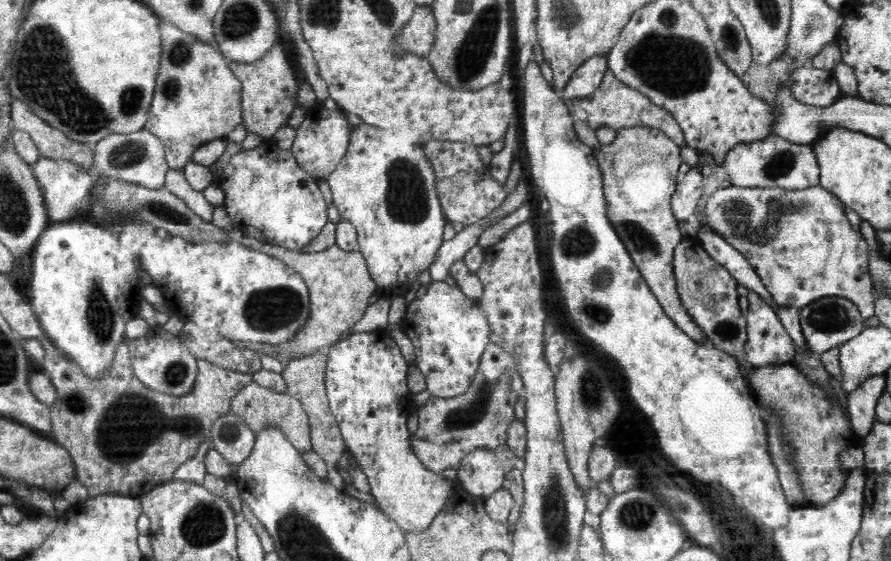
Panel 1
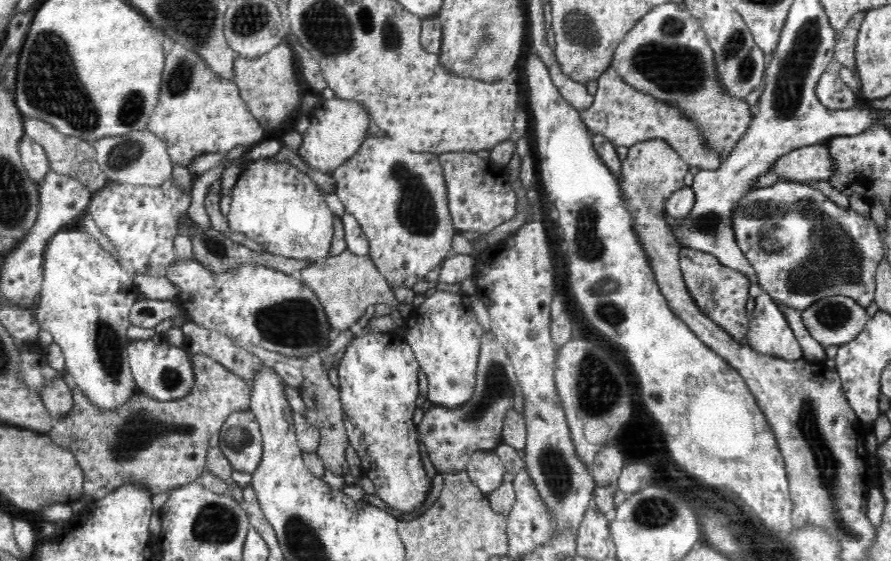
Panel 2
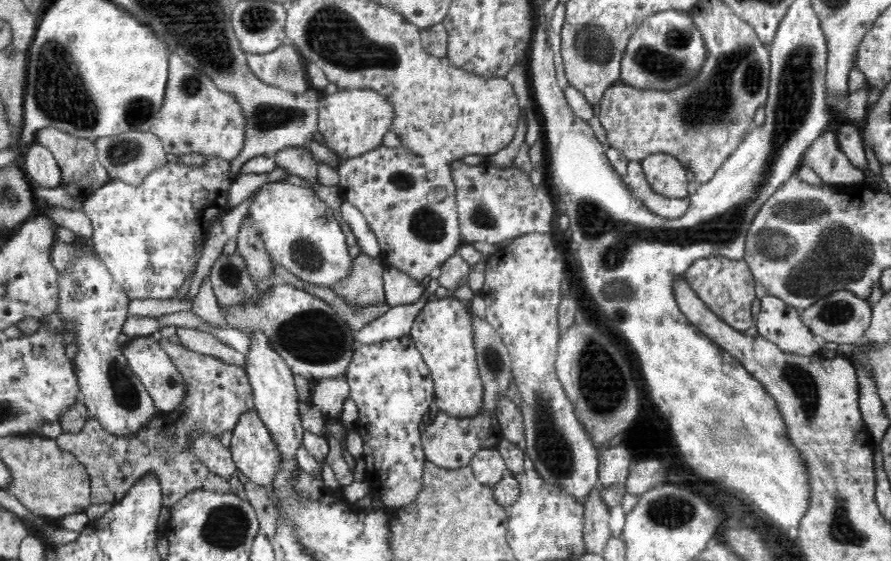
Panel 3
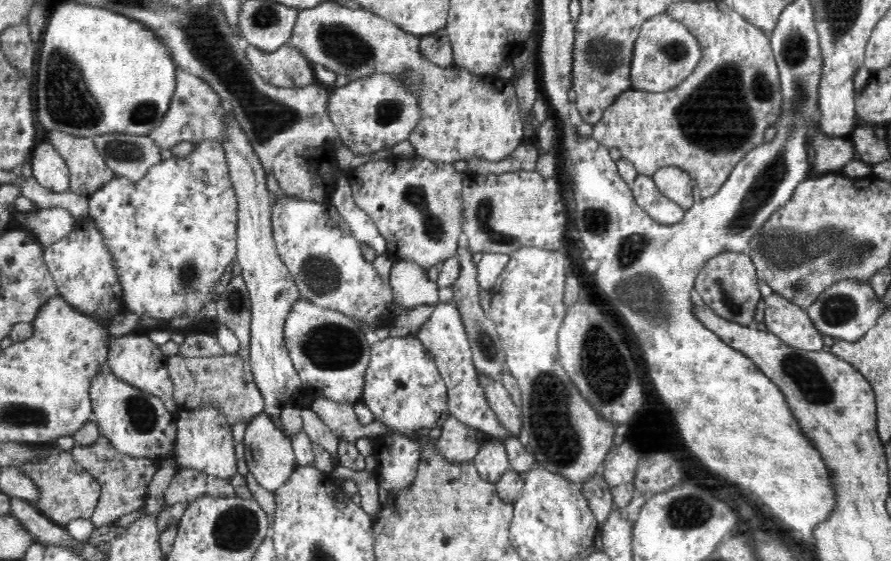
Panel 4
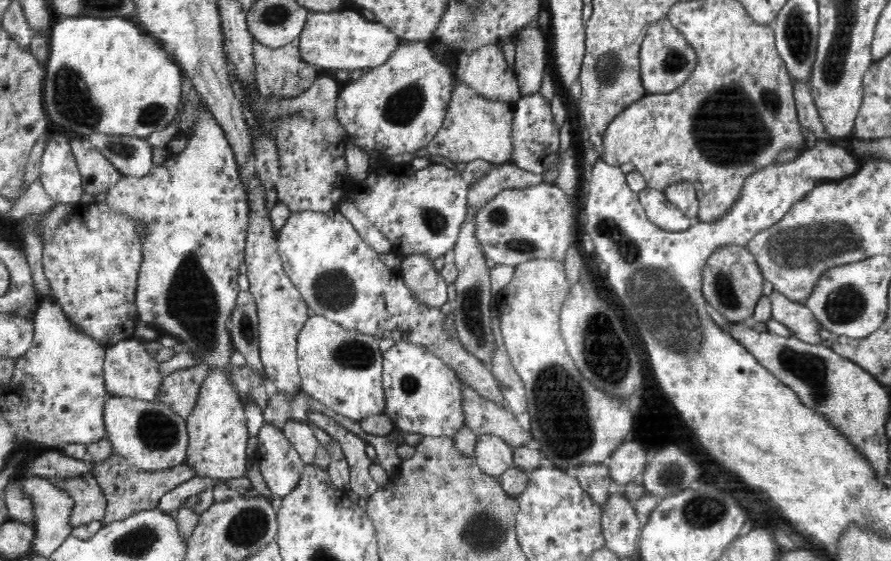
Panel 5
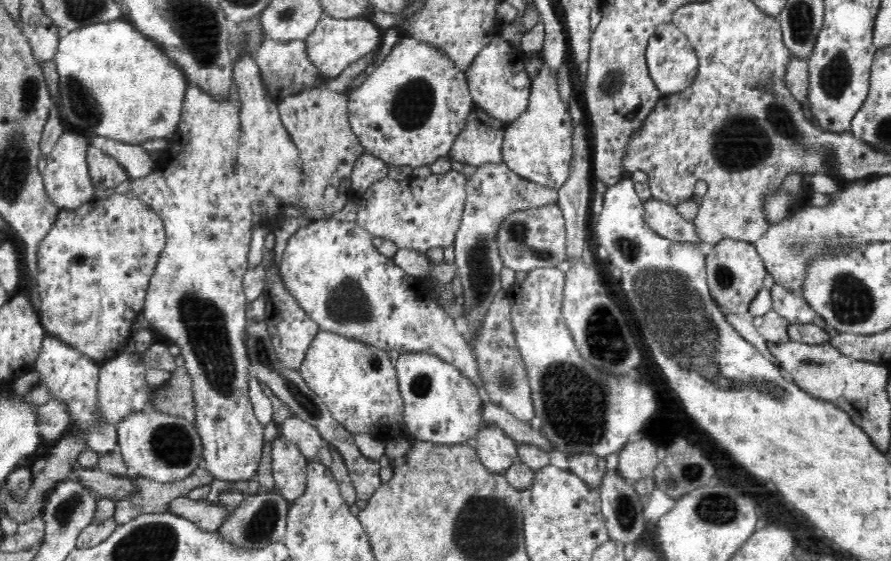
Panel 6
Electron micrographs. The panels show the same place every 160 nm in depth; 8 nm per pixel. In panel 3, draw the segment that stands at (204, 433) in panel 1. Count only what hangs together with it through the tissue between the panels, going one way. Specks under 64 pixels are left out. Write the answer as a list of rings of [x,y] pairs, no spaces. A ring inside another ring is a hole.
[[[177,328],[177,335],[181,345],[192,352],[204,355],[204,394],[200,390],[190,390],[188,398],[179,404],[174,412],[160,411],[158,417],[144,432],[138,432],[136,436],[120,437],[104,430],[95,417],[90,416],[84,430],[75,433],[60,433],[55,441],[66,452],[72,453],[81,465],[88,471],[91,478],[91,502],[94,504],[115,504],[122,501],[128,490],[132,489],[136,482],[153,474],[159,478],[159,485],[163,494],[163,506],[171,507],[186,494],[193,490],[203,488],[203,482],[208,478],[208,467],[202,461],[193,456],[192,449],[188,448],[189,436],[198,430],[208,431],[220,435],[224,431],[236,428],[239,418],[248,411],[254,410],[253,390],[245,371],[247,354],[235,350],[232,346],[220,341],[211,333],[200,331],[196,328]]]

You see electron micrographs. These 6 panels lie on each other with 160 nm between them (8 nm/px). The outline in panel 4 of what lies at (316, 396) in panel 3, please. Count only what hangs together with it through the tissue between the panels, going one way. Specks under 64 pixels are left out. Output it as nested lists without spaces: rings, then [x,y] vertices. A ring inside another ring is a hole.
[[[314,397],[309,406],[338,438],[353,443],[357,438],[377,437],[390,432],[386,425],[373,421],[362,426],[348,401],[336,402],[326,397]]]

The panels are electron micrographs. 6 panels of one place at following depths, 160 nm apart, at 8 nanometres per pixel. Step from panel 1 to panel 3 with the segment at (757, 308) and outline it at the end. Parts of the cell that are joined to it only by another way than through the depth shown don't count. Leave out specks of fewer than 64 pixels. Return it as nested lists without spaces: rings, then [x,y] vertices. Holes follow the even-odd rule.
[[[777,296],[761,298],[761,307],[754,317],[758,334],[768,342],[774,342],[780,350],[794,354],[820,352],[826,340],[812,334],[800,317],[800,311]]]

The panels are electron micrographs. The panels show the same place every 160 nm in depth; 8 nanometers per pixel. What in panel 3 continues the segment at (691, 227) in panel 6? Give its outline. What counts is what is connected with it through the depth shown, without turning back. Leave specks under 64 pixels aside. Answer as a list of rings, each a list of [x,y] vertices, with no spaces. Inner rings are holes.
[[[630,160],[625,180],[636,194],[636,198],[654,215],[666,219],[681,218],[689,210],[689,197],[668,198],[651,190],[650,183],[642,174],[641,166]]]

